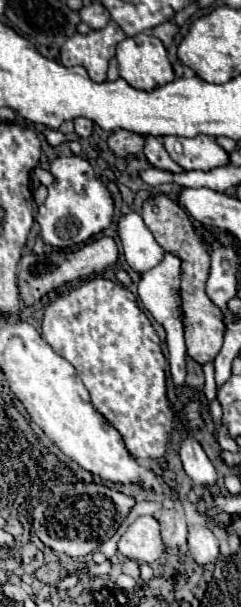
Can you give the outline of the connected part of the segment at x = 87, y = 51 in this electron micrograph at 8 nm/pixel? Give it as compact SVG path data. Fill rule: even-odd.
M114 21L102 29L92 29L88 35L74 33L60 49L60 63L66 67L82 65L92 81L104 83L108 61L124 37L126 33Z

